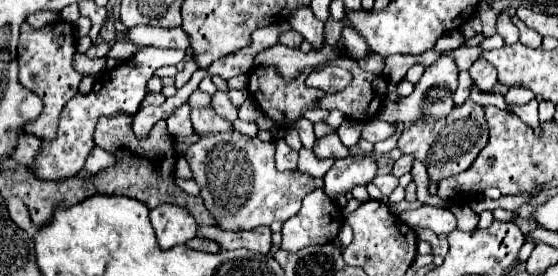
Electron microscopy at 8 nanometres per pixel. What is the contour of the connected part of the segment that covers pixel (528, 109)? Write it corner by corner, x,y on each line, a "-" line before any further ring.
531,100
531,102
527,102
527,104
523,104
523,106
513,106
513,104
507,104
509,106
509,110
513,112
513,114
517,114
525,124
529,124
535,132
539,132
541,128
539,128
539,118
537,118
537,100

